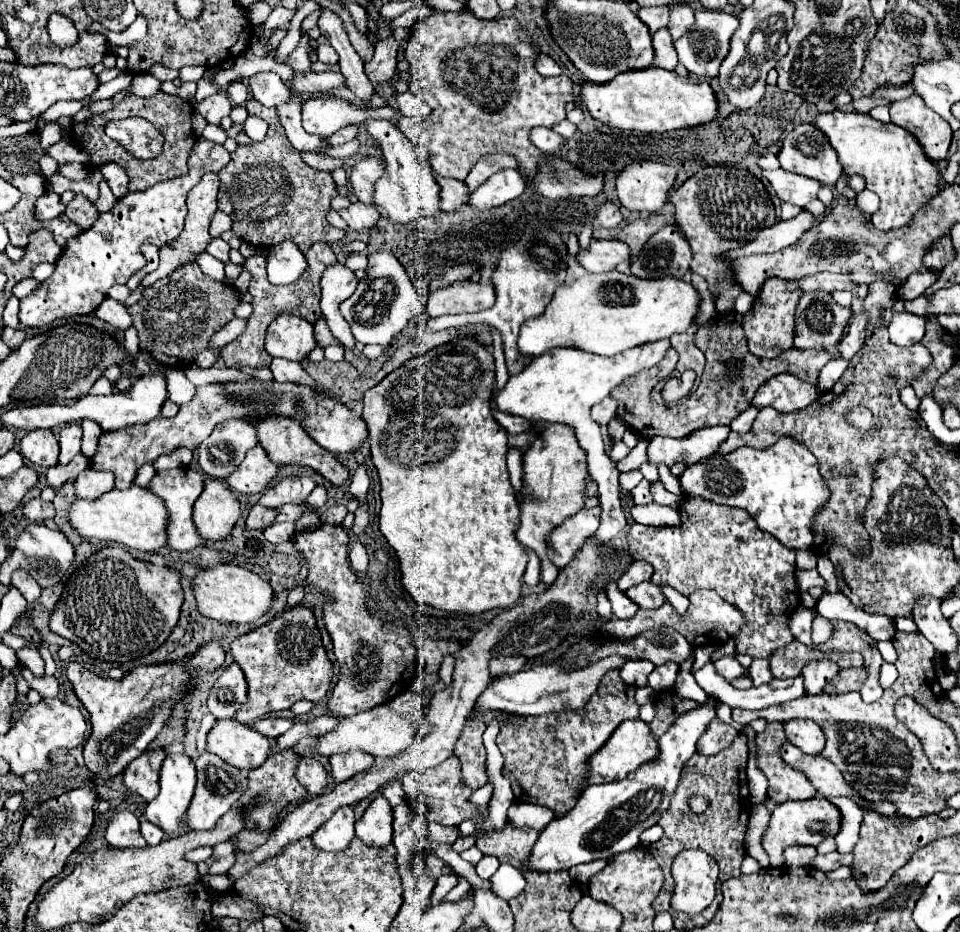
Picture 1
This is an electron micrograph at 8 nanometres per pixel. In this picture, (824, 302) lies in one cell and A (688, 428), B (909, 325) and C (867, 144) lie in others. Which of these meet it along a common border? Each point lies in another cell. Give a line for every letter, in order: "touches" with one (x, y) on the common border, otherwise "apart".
A: touches (810, 347)
B: apart
C: apart

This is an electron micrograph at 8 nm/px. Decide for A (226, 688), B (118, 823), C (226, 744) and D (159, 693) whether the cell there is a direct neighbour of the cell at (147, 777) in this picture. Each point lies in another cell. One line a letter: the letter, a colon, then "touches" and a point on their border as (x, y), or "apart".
A: apart
B: apart
C: apart
D: touches (133, 759)

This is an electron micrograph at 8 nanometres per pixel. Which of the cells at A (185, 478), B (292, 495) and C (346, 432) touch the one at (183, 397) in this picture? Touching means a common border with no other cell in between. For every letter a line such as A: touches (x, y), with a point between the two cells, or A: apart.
A: apart
B: apart
C: touches (191, 399)

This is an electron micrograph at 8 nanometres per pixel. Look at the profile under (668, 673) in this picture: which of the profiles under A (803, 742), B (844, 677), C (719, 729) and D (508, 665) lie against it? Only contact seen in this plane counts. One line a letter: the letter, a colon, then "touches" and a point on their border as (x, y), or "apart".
A: apart
B: apart
C: apart
D: apart

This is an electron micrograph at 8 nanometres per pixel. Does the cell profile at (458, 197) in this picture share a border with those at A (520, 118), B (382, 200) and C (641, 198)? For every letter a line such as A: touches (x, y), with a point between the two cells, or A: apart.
A: touches (449, 178)
B: touches (438, 191)
C: apart

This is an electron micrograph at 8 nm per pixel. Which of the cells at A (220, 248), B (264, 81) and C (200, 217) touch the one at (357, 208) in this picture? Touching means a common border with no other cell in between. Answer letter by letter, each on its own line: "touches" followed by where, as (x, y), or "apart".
A: apart
B: apart
C: apart

